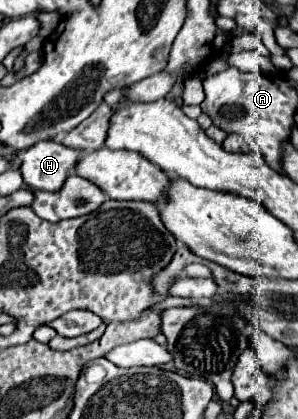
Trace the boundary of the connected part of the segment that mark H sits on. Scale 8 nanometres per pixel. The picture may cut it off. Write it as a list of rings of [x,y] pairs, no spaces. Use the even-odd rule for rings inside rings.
[[[47,140],[21,152],[21,174],[27,186],[45,192],[57,192],[75,172],[83,150],[67,148],[61,142]]]

